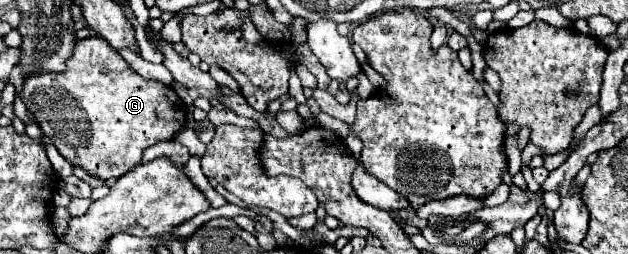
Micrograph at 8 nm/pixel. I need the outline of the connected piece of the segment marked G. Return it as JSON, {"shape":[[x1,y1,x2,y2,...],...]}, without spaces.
{"shape":[[102,37,80,39,74,47,74,55,68,59,66,73,44,73,28,77,20,99,26,103,28,111,36,115,44,135,56,145,60,155,74,167,84,167,92,177,98,179,118,179,142,161,144,149,160,141,170,141,186,125,184,101,172,87,140,77,116,49,112,49]]}

